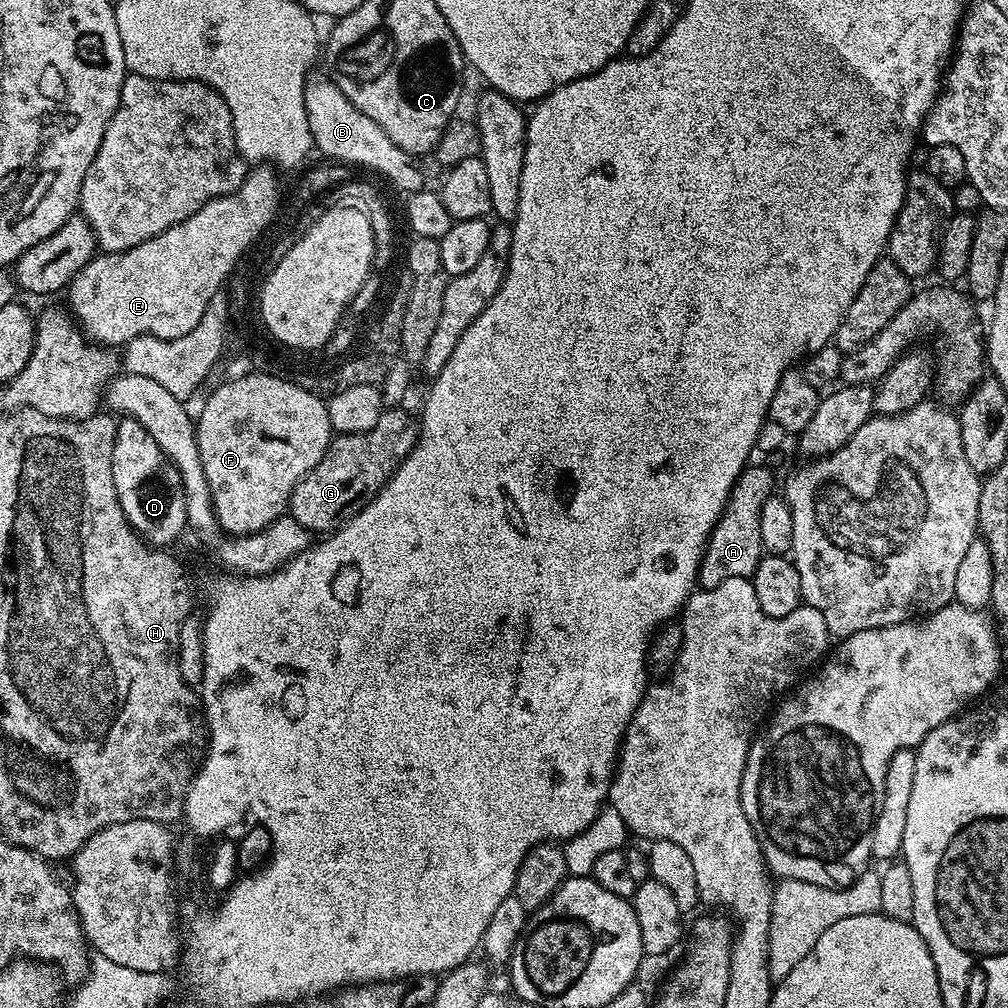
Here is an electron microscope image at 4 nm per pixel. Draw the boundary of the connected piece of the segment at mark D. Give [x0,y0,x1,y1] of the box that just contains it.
[112,419,188,549]

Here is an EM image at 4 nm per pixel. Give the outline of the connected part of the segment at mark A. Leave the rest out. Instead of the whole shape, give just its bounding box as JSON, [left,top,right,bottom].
[698,466,772,589]

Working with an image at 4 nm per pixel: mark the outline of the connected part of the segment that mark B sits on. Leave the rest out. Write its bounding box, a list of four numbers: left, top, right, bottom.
[304,75,425,194]

